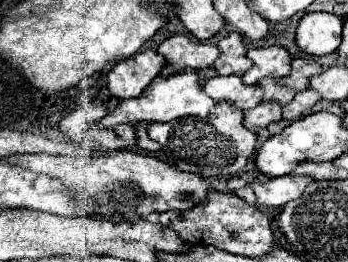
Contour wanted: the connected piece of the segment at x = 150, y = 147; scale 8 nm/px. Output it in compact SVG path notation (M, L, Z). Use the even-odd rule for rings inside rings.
M142 123L142 125L136 125L136 145L142 149L142 151L158 151L160 145L156 141L152 141L148 135L146 135L146 129L150 127L150 123Z

